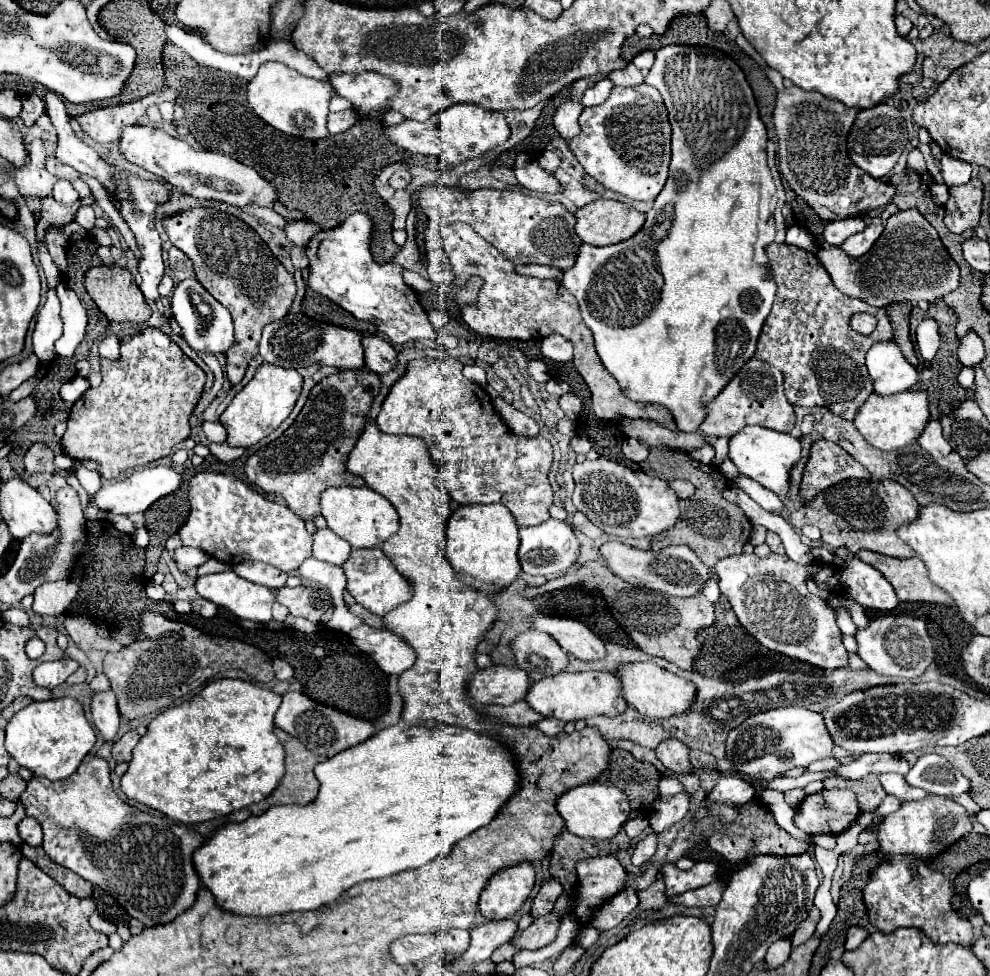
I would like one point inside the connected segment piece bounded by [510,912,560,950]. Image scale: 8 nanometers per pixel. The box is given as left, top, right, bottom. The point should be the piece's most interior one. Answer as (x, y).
(542, 931)

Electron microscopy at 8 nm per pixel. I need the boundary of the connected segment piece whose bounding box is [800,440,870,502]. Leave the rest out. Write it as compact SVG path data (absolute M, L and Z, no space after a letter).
M816 440L800 482L800 496L810 502L820 490L848 478L868 480L870 474L844 448L830 440Z

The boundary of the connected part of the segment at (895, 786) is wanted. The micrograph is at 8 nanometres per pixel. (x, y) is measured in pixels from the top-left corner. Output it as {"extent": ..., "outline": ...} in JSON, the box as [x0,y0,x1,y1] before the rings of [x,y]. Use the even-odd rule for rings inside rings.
{"extent":[880,774,928,802],"outline":[[[880,774],[880,782],[882,782],[882,786],[884,786],[886,794],[896,796],[900,802],[918,800],[918,798],[928,796],[928,792],[926,792],[926,790],[910,786],[910,784],[904,780],[904,776],[898,776],[898,774]]]}

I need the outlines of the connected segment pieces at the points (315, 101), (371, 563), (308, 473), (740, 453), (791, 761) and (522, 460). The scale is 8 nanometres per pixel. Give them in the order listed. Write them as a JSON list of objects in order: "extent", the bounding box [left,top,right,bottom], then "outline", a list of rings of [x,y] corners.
[{"extent":[248,62,330,140],"outline":[[[264,62],[258,74],[248,84],[248,104],[266,124],[286,136],[298,136],[306,140],[318,140],[328,136],[326,118],[330,96],[330,84],[302,76],[282,62]]]},{"extent":[342,548,410,616],"outline":[[[376,548],[376,550],[354,550],[350,558],[342,564],[346,576],[348,576],[348,592],[354,596],[354,600],[364,606],[368,612],[376,616],[384,616],[386,612],[394,610],[396,606],[404,604],[410,600],[410,584],[404,580],[404,576],[392,566],[392,562],[386,558],[386,554]]]},{"extent":[244,370,380,520],"outline":[[[342,370],[318,382],[294,424],[278,440],[248,458],[244,468],[248,480],[264,492],[284,496],[302,520],[312,520],[320,514],[320,494],[328,486],[364,486],[360,476],[348,472],[346,460],[364,432],[366,416],[380,388],[380,376],[368,370]]]},{"extent":[728,426,800,500],"outline":[[[748,426],[748,428],[744,428],[744,432],[734,434],[730,438],[728,446],[730,446],[728,456],[742,474],[760,482],[764,488],[776,492],[780,496],[780,500],[786,500],[790,468],[800,460],[798,438],[792,438],[790,434],[782,434],[782,432],[776,432],[776,430],[760,428],[760,426]]]},{"extent":[726,706,846,780],"outline":[[[800,706],[774,708],[768,712],[760,712],[750,720],[744,720],[744,724],[740,724],[738,728],[734,728],[726,740],[726,754],[732,766],[748,776],[764,778],[764,780],[776,778],[790,768],[808,766],[824,758],[832,758],[844,764],[846,760],[842,756],[836,756],[834,748],[836,744],[826,730],[822,714],[812,712],[808,708],[800,708]]]},{"extent":[376,356,552,526],"outline":[[[444,356],[436,360],[412,360],[406,374],[392,386],[390,394],[382,404],[382,412],[376,424],[386,434],[418,436],[426,442],[430,458],[438,468],[438,478],[458,504],[504,504],[516,518],[518,526],[536,526],[550,518],[548,508],[552,506],[552,486],[548,474],[552,468],[552,446],[542,436],[518,436],[514,434],[494,410],[488,392],[462,376],[462,362]]]}]

